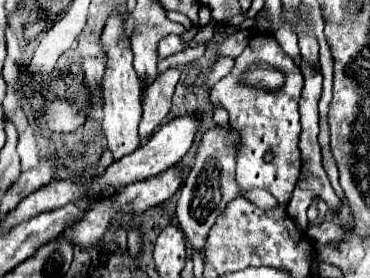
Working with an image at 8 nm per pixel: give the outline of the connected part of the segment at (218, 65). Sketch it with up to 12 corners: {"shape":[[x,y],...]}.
{"shape":[[228,57],[218,59],[212,65],[208,77],[208,87],[230,73],[234,61]]}

